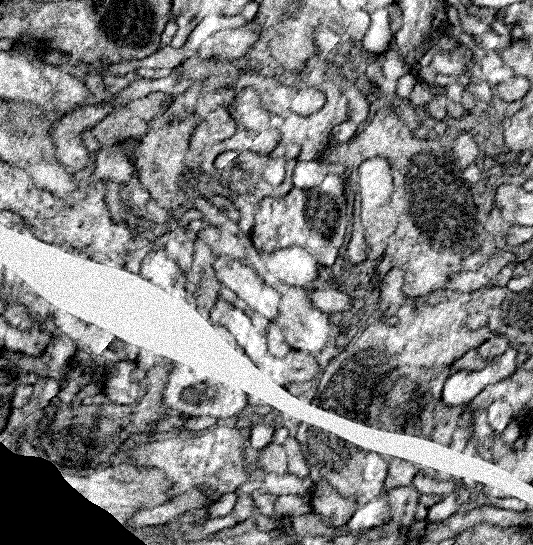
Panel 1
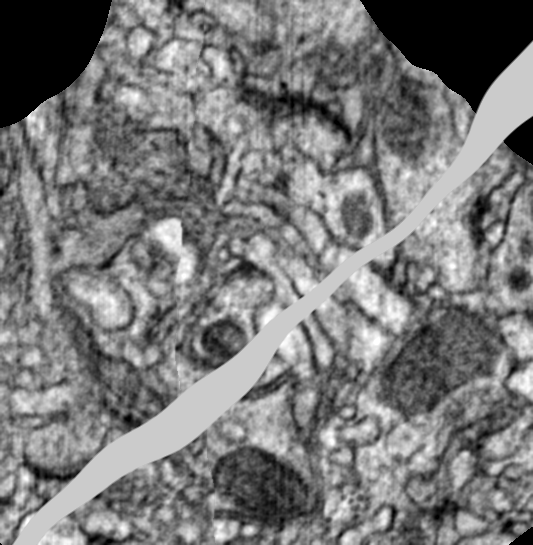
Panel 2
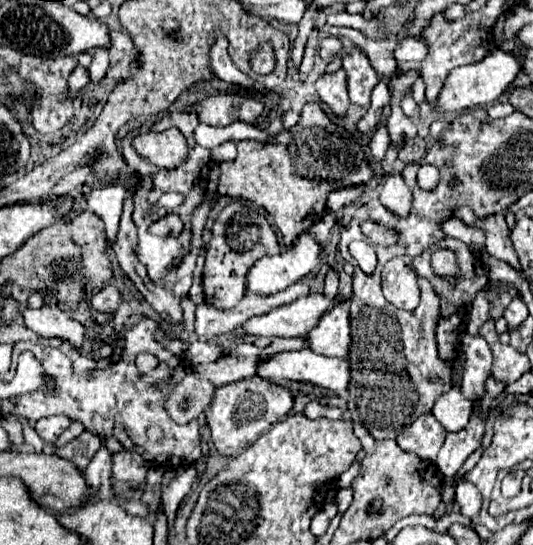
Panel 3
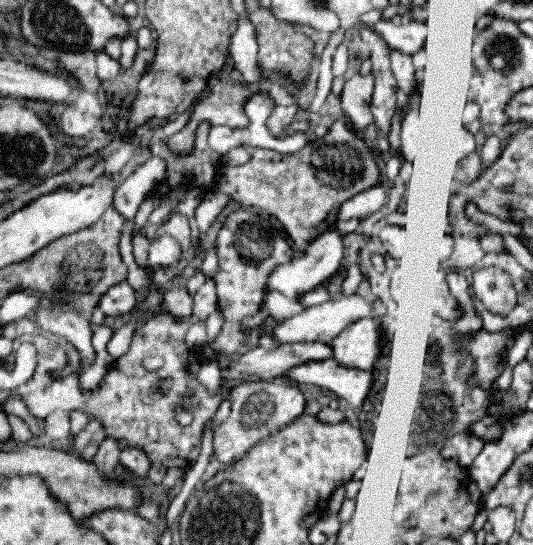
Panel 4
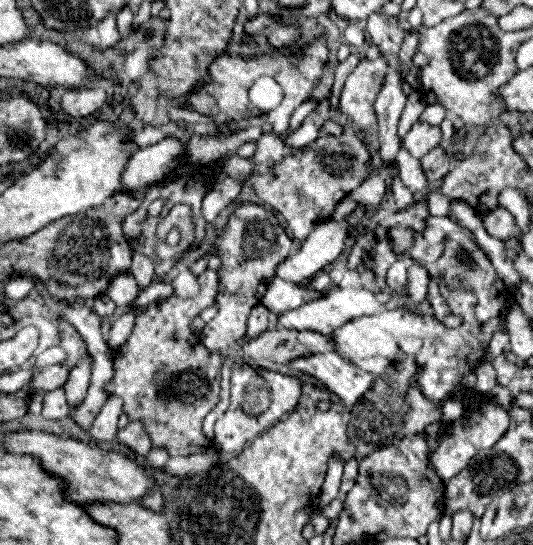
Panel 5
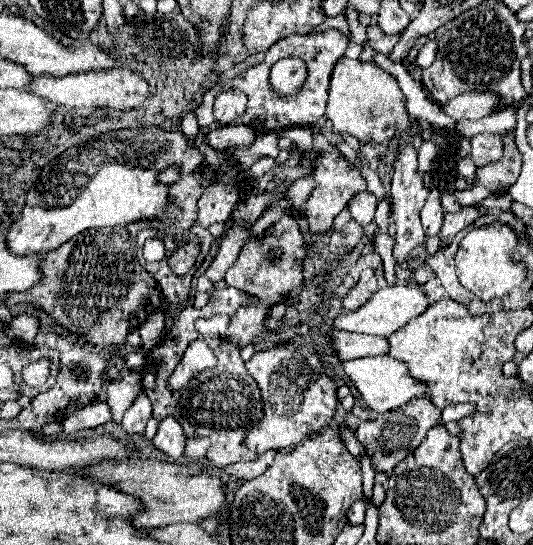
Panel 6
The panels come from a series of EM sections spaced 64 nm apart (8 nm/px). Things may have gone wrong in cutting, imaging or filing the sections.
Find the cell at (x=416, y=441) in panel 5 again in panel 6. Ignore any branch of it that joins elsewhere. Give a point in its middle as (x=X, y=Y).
(x=431, y=501)

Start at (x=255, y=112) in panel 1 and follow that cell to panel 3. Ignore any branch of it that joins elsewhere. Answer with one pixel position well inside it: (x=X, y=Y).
(x=163, y=150)

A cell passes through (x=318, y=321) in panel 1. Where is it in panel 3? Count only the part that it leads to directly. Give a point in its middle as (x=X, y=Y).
(x=333, y=337)

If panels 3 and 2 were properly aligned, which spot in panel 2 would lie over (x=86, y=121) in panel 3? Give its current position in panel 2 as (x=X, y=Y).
(x=23, y=268)

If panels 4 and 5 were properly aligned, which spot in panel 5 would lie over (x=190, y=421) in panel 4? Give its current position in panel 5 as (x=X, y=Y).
(x=188, y=410)

